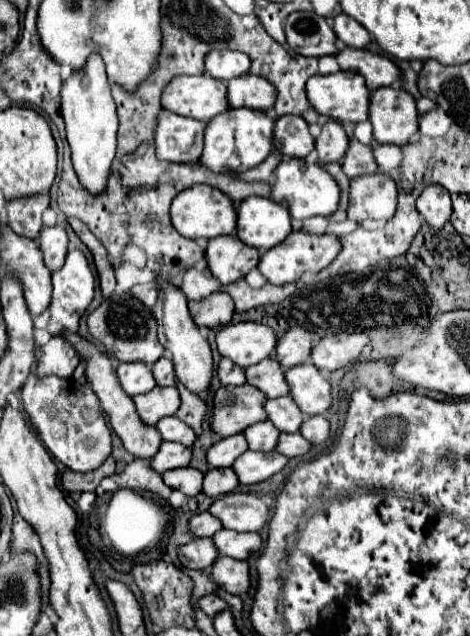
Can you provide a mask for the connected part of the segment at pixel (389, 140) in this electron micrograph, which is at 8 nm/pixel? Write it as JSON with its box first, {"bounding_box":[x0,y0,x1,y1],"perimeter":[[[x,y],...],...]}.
{"bounding_box":[370,88,418,144],"perimeter":[[[378,88],[370,94],[370,122],[380,144],[406,144],[418,132],[416,100],[402,88]]]}

